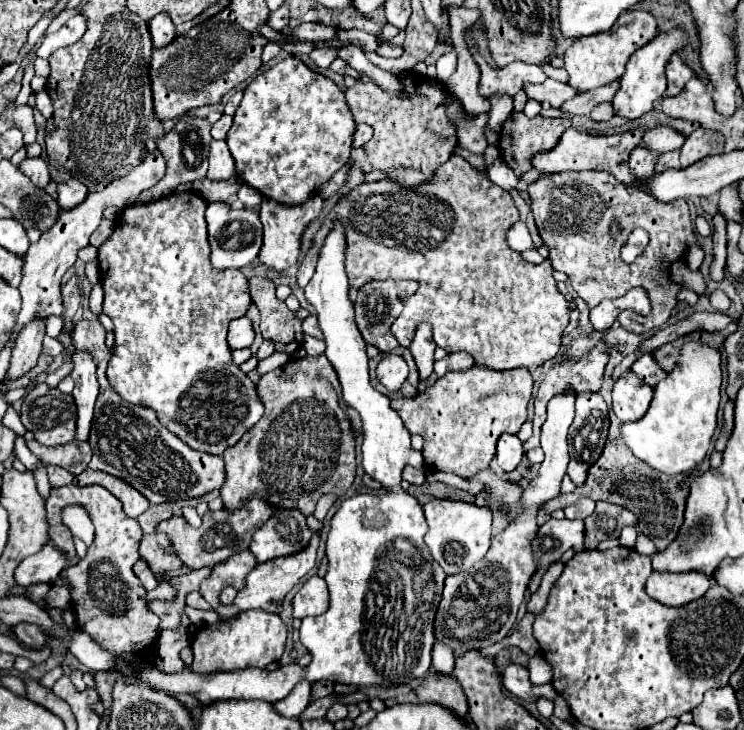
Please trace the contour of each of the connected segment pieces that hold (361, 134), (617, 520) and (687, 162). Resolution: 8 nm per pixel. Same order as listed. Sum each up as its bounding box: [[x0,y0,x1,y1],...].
[[352,125,372,149],[586,503,638,549],[680,127,724,169]]

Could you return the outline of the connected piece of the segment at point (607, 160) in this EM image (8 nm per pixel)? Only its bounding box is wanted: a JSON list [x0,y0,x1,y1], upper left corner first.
[532,127,644,187]

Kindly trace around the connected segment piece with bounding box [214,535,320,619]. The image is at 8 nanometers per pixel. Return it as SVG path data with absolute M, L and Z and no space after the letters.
M314 535L312 543L310 543L304 551L300 551L300 553L296 553L296 555L292 555L292 557L274 559L272 563L262 563L262 565L254 567L254 569L250 571L250 575L246 577L244 587L238 591L234 603L232 603L232 605L218 605L218 607L214 609L214 611L218 613L218 617L220 617L220 619L230 619L232 615L236 615L236 613L240 613L240 611L258 609L258 607L264 609L264 611L270 611L270 613L280 615L280 613L282 613L282 607L276 605L276 603L284 601L284 597L292 591L292 587L294 587L294 585L296 585L296 583L298 583L298 581L316 565L318 541L320 541L320 537Z

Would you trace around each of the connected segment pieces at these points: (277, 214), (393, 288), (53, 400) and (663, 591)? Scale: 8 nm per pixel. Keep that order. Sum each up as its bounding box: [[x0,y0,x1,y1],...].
[[258,197,322,271],[354,281,418,353],[22,383,76,447],[646,571,710,607]]

